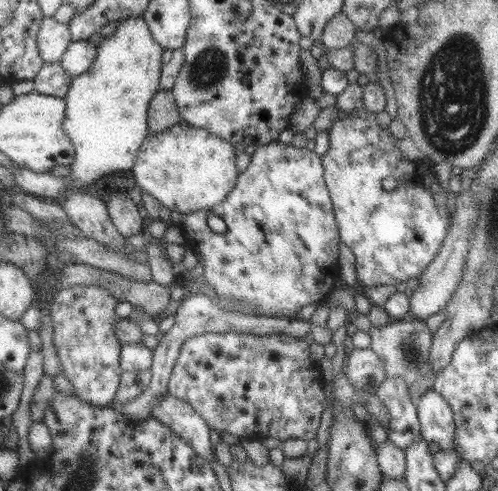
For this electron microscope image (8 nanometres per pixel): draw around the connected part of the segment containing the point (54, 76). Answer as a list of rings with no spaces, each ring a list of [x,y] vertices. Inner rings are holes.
[[[61,62],[44,63],[44,67],[33,80],[34,91],[66,99],[69,90],[73,87],[74,77],[65,70]]]

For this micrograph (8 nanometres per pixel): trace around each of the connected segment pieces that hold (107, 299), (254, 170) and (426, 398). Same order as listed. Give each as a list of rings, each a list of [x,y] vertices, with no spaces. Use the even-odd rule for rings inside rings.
[[[78,285],[69,289],[61,289],[56,293],[52,306],[50,307],[55,326],[55,344],[59,358],[63,362],[63,373],[72,383],[75,395],[87,401],[90,405],[103,408],[109,407],[113,402],[117,388],[119,388],[120,349],[121,343],[113,333],[115,328],[115,304],[116,300],[109,294],[107,289],[93,285]]]
[[[279,141],[256,146],[247,167],[239,173],[234,187],[218,207],[189,212],[181,219],[178,227],[184,238],[183,244],[197,256],[197,262],[203,264],[201,279],[215,289],[215,295],[221,301],[227,299],[227,310],[235,310],[233,301],[239,301],[241,306],[252,308],[252,311],[245,311],[249,315],[293,318],[303,306],[323,302],[339,278],[337,244],[340,239],[324,183],[322,160],[305,147],[297,148]],[[212,214],[225,223],[227,230],[224,234],[215,234],[208,228],[205,218]]]
[[[430,389],[421,394],[415,405],[420,436],[426,444],[437,444],[441,452],[454,452],[455,423],[449,404]]]

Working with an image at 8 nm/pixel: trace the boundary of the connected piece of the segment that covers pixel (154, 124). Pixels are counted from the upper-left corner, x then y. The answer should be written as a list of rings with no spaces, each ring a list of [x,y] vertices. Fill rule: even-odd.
[[[157,90],[148,105],[148,136],[157,134],[179,121],[177,106],[174,104],[170,90]]]

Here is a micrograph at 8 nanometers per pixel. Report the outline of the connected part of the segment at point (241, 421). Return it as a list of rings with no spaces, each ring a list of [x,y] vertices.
[[[208,332],[183,341],[172,366],[166,392],[187,402],[208,424],[209,429],[238,438],[260,441],[274,438],[285,441],[297,438],[309,441],[316,436],[321,412],[329,403],[323,395],[323,379],[318,362],[309,355],[303,338],[285,333],[253,335],[236,332]]]

